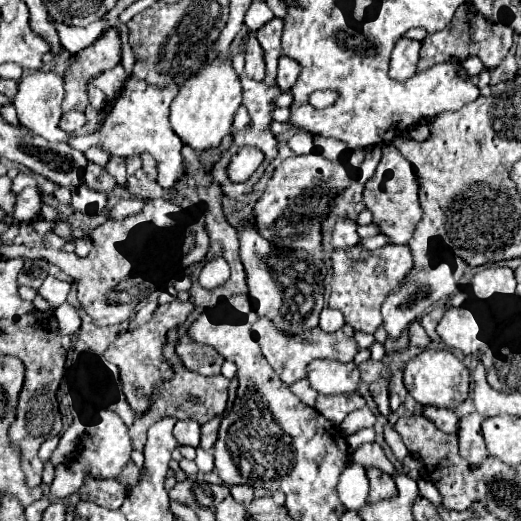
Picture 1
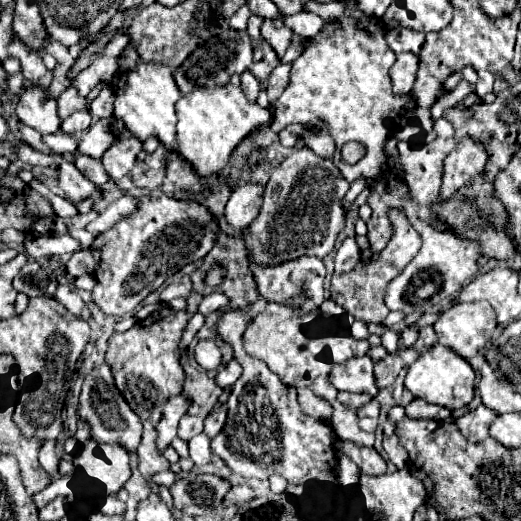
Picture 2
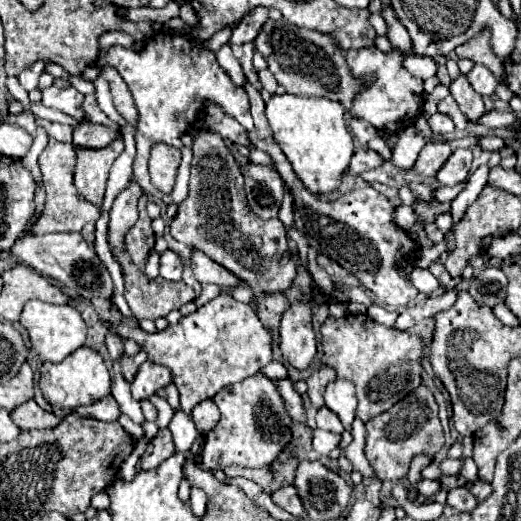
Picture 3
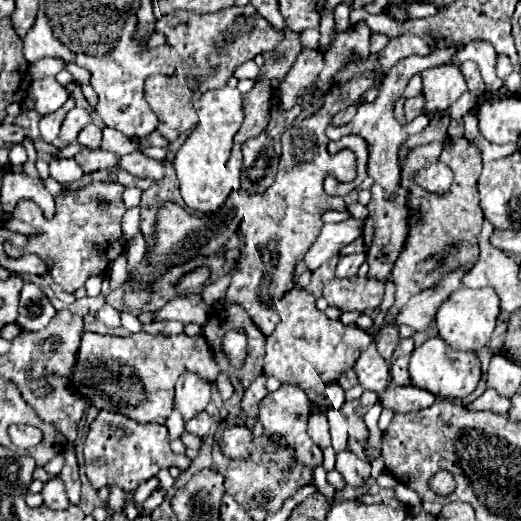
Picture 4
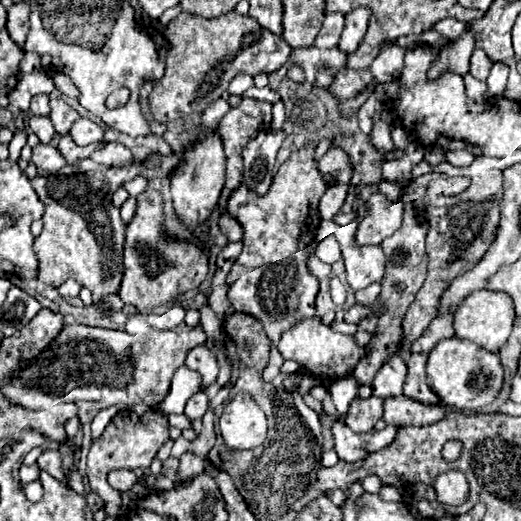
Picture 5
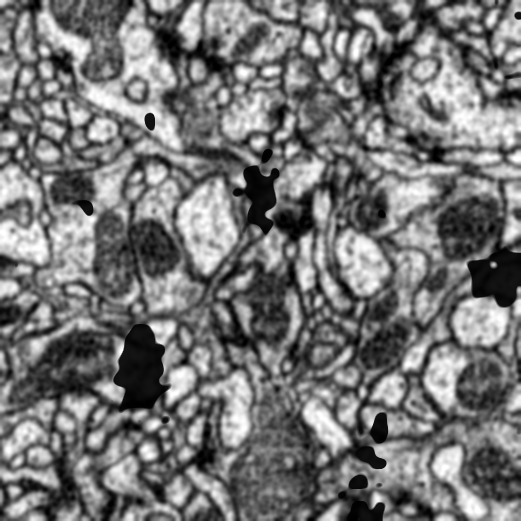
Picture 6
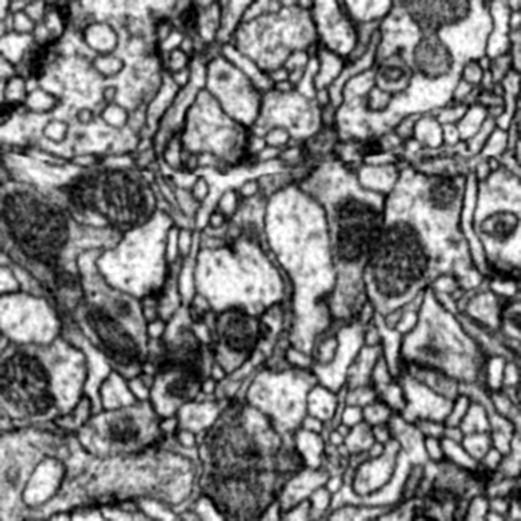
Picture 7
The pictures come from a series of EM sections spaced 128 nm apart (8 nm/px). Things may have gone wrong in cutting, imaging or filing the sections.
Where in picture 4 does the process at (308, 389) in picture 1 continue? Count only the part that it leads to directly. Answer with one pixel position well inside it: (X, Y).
(318, 427)

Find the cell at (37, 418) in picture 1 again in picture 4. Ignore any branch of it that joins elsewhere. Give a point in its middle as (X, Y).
(41, 361)

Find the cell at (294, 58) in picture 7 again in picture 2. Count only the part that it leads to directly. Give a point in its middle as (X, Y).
(249, 84)

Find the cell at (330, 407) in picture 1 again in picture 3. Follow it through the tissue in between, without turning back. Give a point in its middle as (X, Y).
(169, 393)

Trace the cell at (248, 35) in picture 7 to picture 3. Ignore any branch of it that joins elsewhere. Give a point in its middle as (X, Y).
(307, 63)

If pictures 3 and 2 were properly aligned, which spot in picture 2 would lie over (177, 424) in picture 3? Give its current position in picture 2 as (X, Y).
(343, 424)

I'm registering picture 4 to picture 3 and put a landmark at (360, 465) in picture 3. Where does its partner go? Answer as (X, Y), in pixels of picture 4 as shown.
(165, 475)

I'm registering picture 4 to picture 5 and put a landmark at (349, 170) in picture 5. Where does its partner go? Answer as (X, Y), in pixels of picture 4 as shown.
(352, 155)

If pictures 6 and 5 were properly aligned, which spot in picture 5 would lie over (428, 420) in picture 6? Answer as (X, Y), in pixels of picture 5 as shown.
(436, 415)

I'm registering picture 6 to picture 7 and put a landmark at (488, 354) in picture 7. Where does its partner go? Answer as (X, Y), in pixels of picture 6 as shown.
(20, 355)

